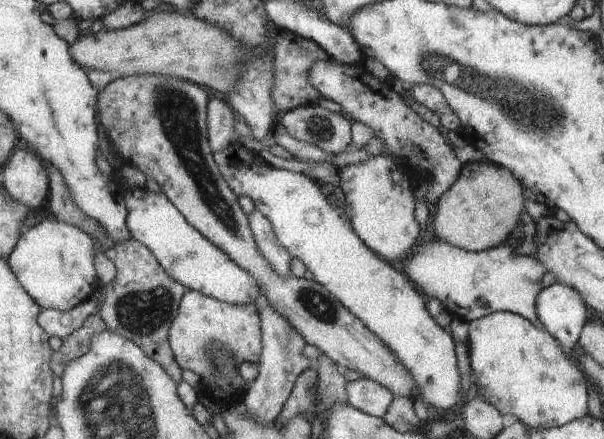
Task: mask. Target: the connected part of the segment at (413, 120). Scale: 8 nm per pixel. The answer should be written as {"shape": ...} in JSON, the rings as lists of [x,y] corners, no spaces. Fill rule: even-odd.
{"shape":[[[331,58],[315,61],[308,79],[322,98],[339,104],[342,114],[351,122],[362,122],[373,130],[374,136],[383,143],[382,154],[391,157],[405,172],[412,173],[412,176],[409,172],[406,175],[415,200],[425,200],[429,207],[455,184],[463,164],[441,129],[419,117],[399,93],[385,88],[383,95],[371,89],[360,77],[365,71],[362,65],[344,65]]]}

